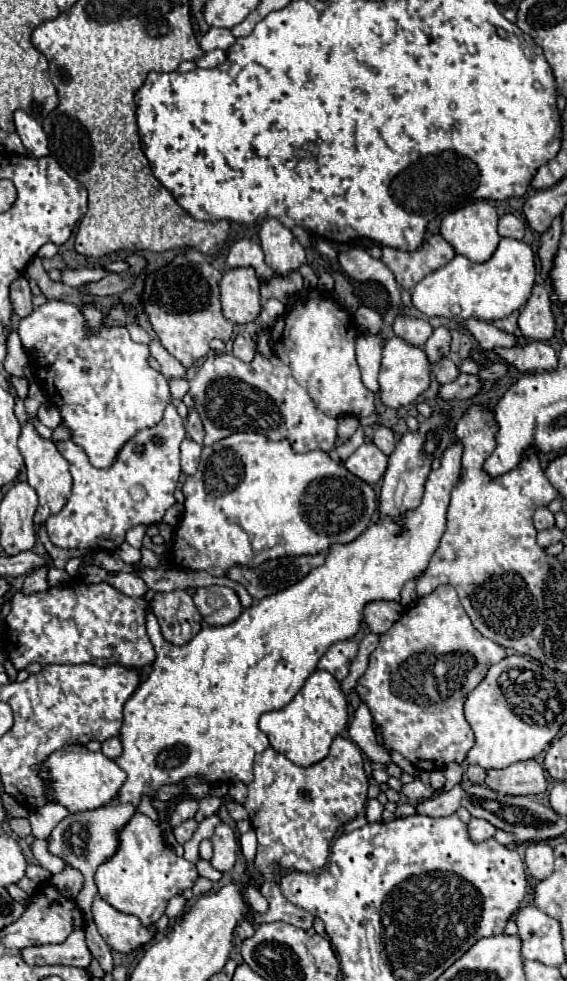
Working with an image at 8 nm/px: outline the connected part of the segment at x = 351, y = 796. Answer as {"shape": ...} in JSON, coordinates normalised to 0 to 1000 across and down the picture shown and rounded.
{"shape":[[[603,749],[589,751],[578,772],[547,782],[519,780],[480,761],[448,772],[448,796],[437,800],[437,814],[430,817],[430,823],[441,831],[444,845],[455,851],[448,882],[459,890],[459,908],[473,918],[469,931],[444,931],[451,941],[501,939],[536,949],[554,943],[554,935],[543,929],[501,916],[483,892],[490,886],[550,890],[571,884],[593,847],[646,823],[649,794],[642,790],[638,776],[635,761]]]}

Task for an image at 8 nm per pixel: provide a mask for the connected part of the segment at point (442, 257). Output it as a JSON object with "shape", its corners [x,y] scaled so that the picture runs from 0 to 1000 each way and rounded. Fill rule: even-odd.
{"shape":[[[762,240],[741,254],[727,258],[691,252],[674,254],[674,266],[695,278],[702,291],[716,297],[723,297],[741,284],[748,284],[762,276],[794,268],[801,260],[801,254],[783,246],[780,240]]]}

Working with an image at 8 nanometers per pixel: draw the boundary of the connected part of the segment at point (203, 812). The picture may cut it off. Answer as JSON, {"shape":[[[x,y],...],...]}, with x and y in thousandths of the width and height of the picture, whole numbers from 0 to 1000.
{"shape":[[[367,810],[367,812],[356,812],[349,819],[353,819],[353,825],[349,825],[349,829],[346,829],[342,835],[353,839],[353,837],[360,837],[367,831],[374,831],[374,829],[384,827],[384,823],[392,821],[392,814]]]}

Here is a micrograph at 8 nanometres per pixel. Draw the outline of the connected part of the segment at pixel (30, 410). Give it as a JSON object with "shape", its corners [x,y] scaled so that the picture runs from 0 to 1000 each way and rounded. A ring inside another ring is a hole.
{"shape":[[[56,390],[56,392],[53,392],[53,401],[49,401],[49,405],[42,407],[46,421],[49,421],[49,429],[46,429],[46,433],[39,433],[39,441],[35,441],[35,445],[32,445],[32,458],[35,458],[35,462],[39,462],[39,466],[42,466],[42,472],[46,472],[49,492],[63,498],[67,509],[71,509],[67,521],[63,521],[63,527],[60,527],[60,533],[63,533],[63,535],[78,533],[88,525],[99,525],[99,523],[116,515],[116,511],[120,511],[120,507],[123,507],[123,496],[127,496],[127,484],[123,484],[123,480],[120,480],[120,476],[123,476],[120,470],[106,464],[106,460],[99,458],[99,454],[95,454],[92,450],[85,450],[85,448],[74,448],[74,445],[67,443],[67,439],[60,437],[60,433],[56,433],[56,427],[63,425],[63,417],[67,417],[78,409],[81,409],[78,399],[74,399],[63,390]]]}

